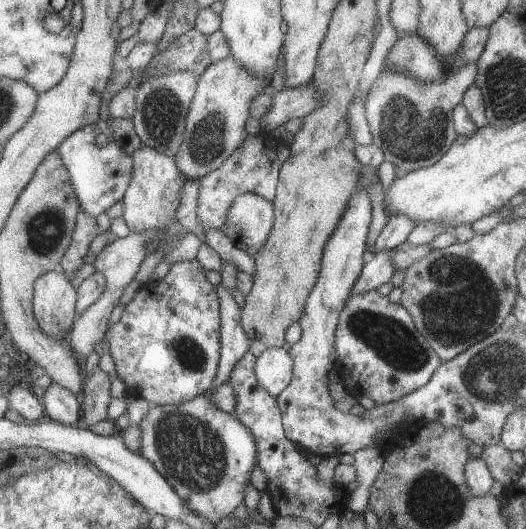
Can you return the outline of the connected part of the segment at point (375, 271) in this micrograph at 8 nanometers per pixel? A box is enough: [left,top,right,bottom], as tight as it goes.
[351,251,394,294]

